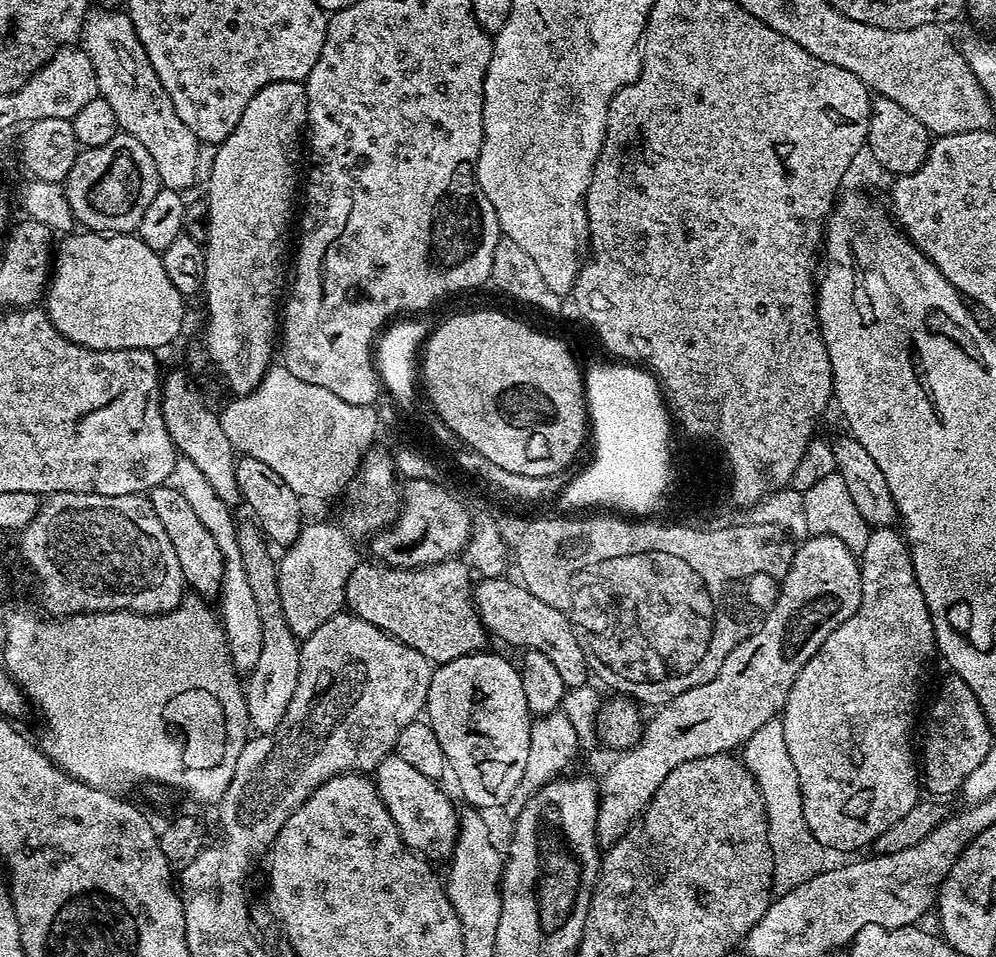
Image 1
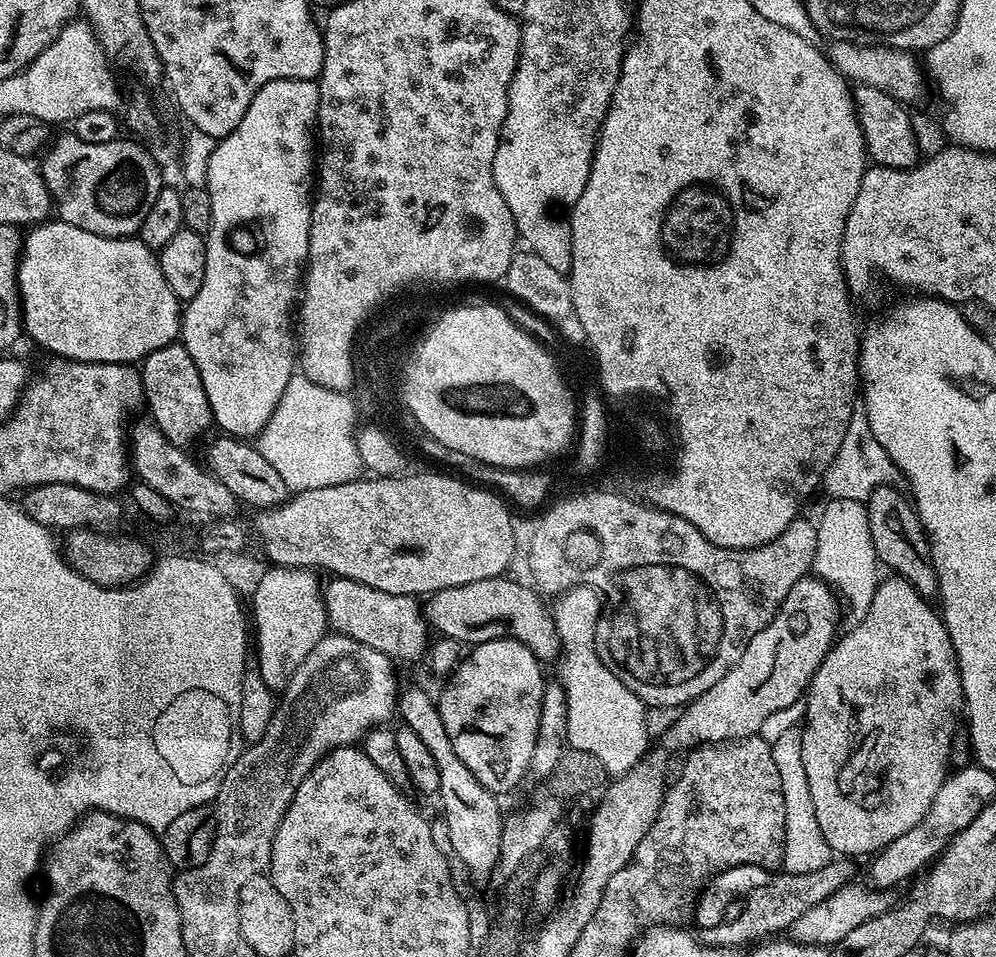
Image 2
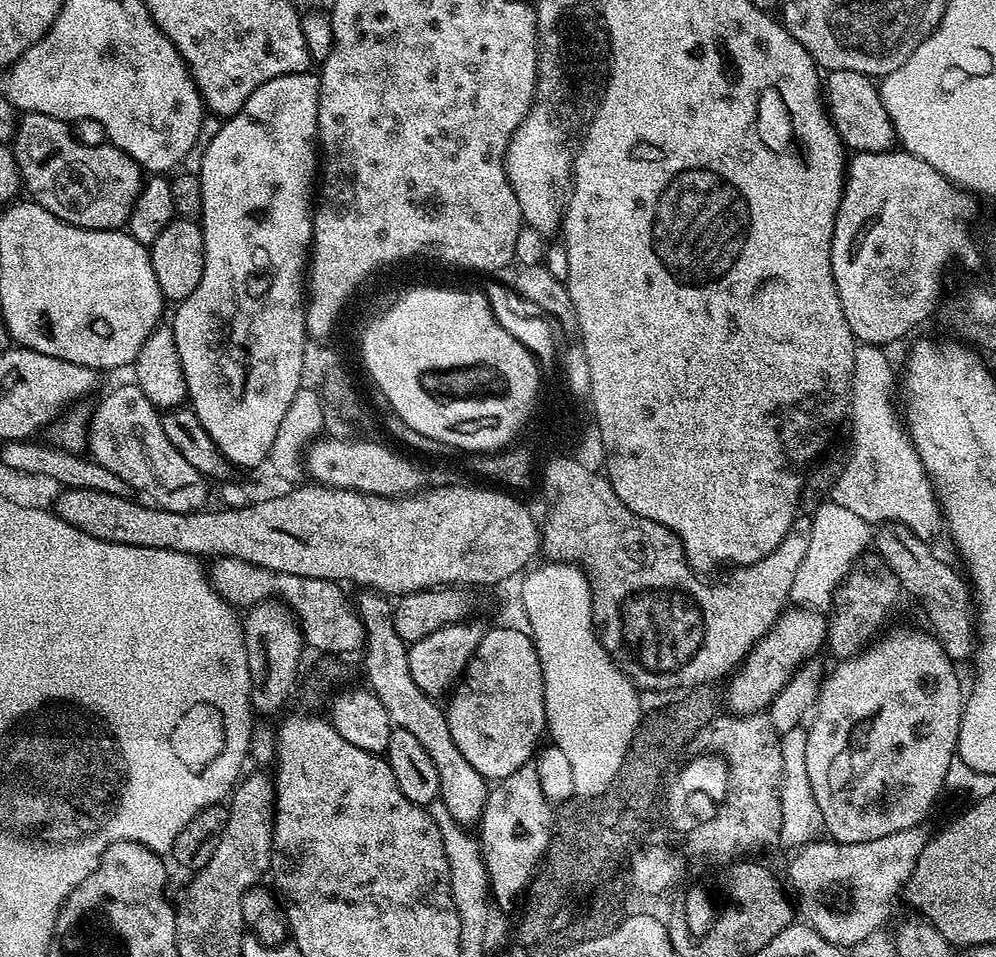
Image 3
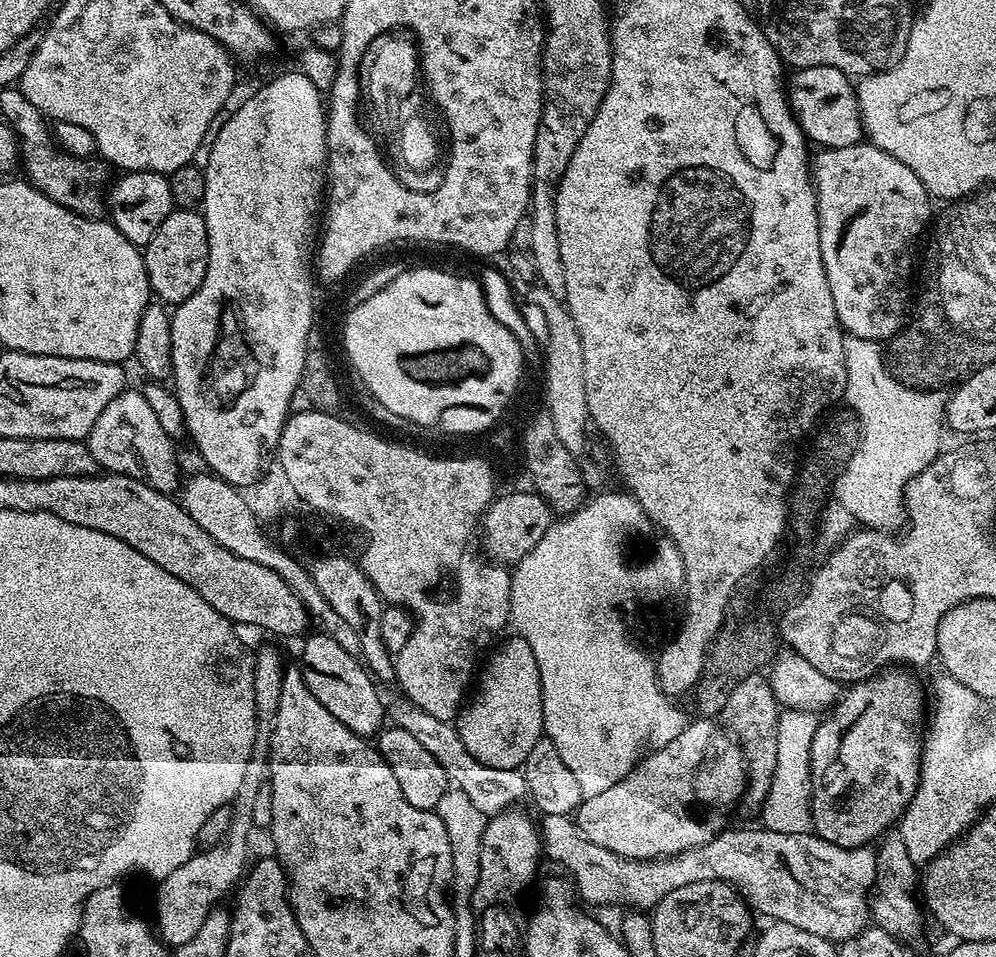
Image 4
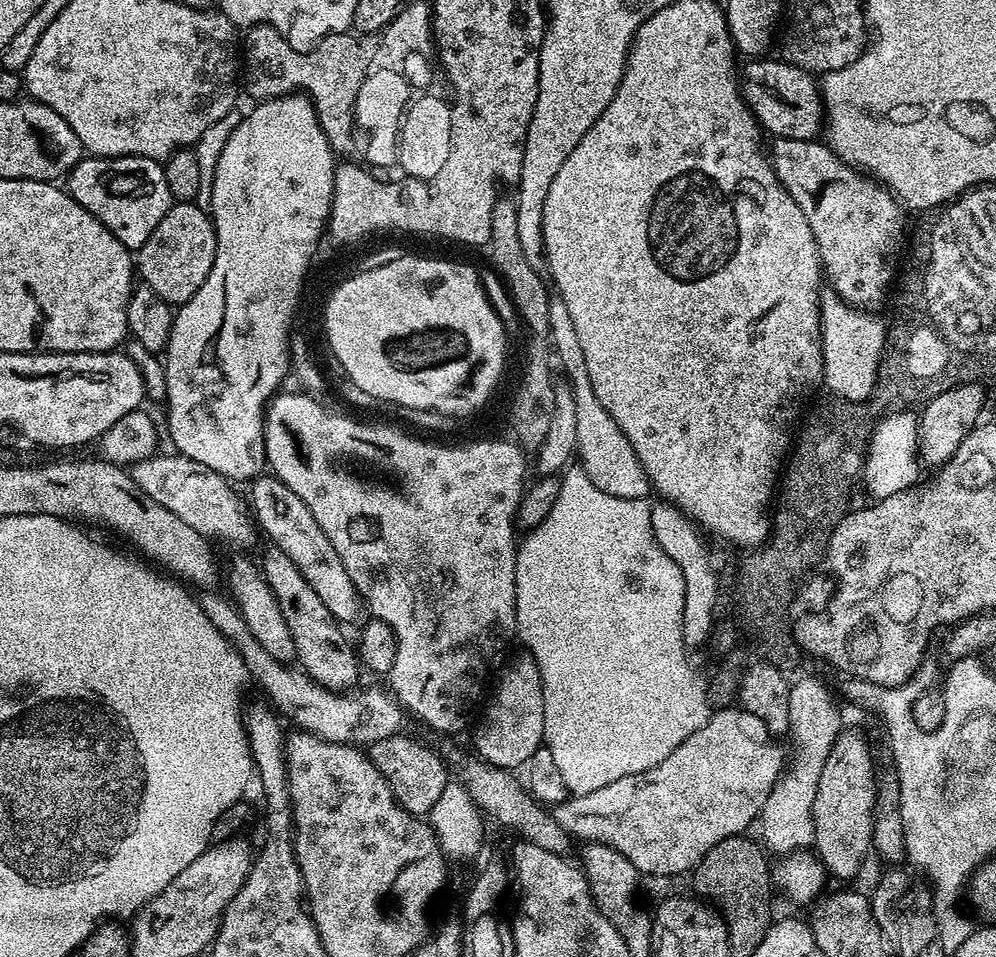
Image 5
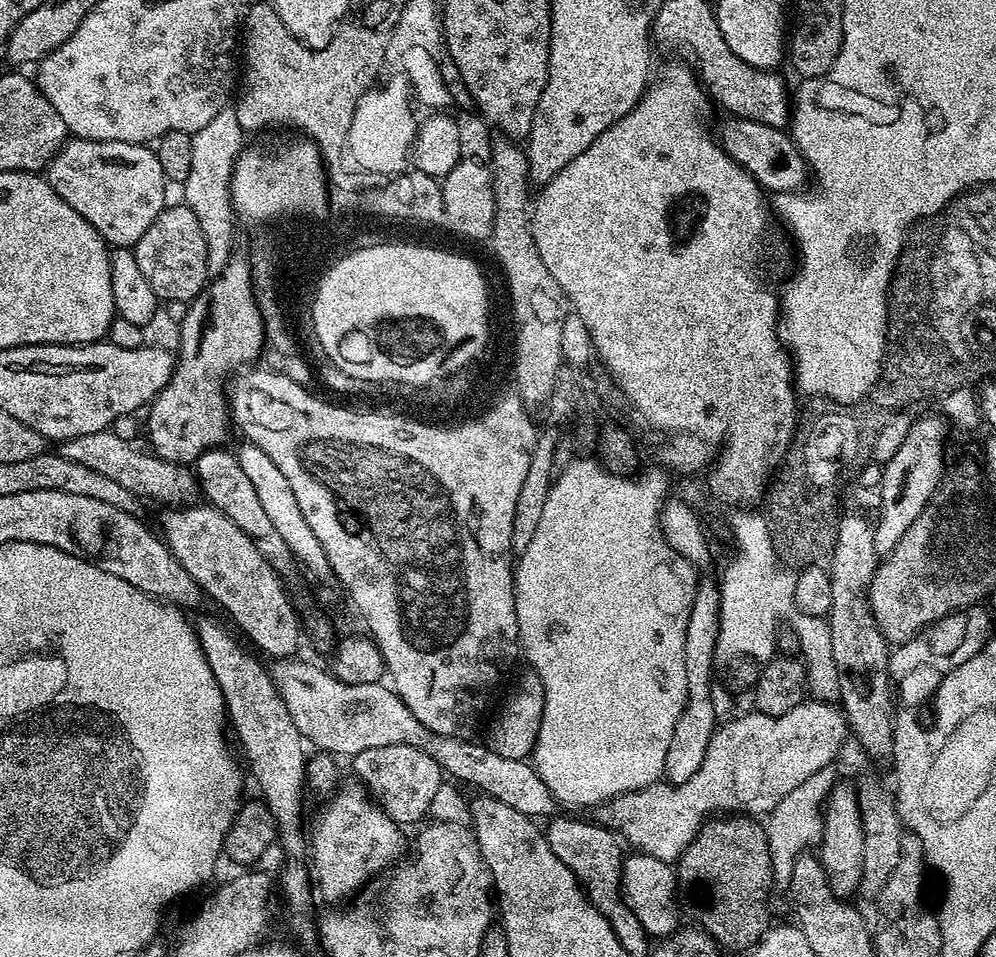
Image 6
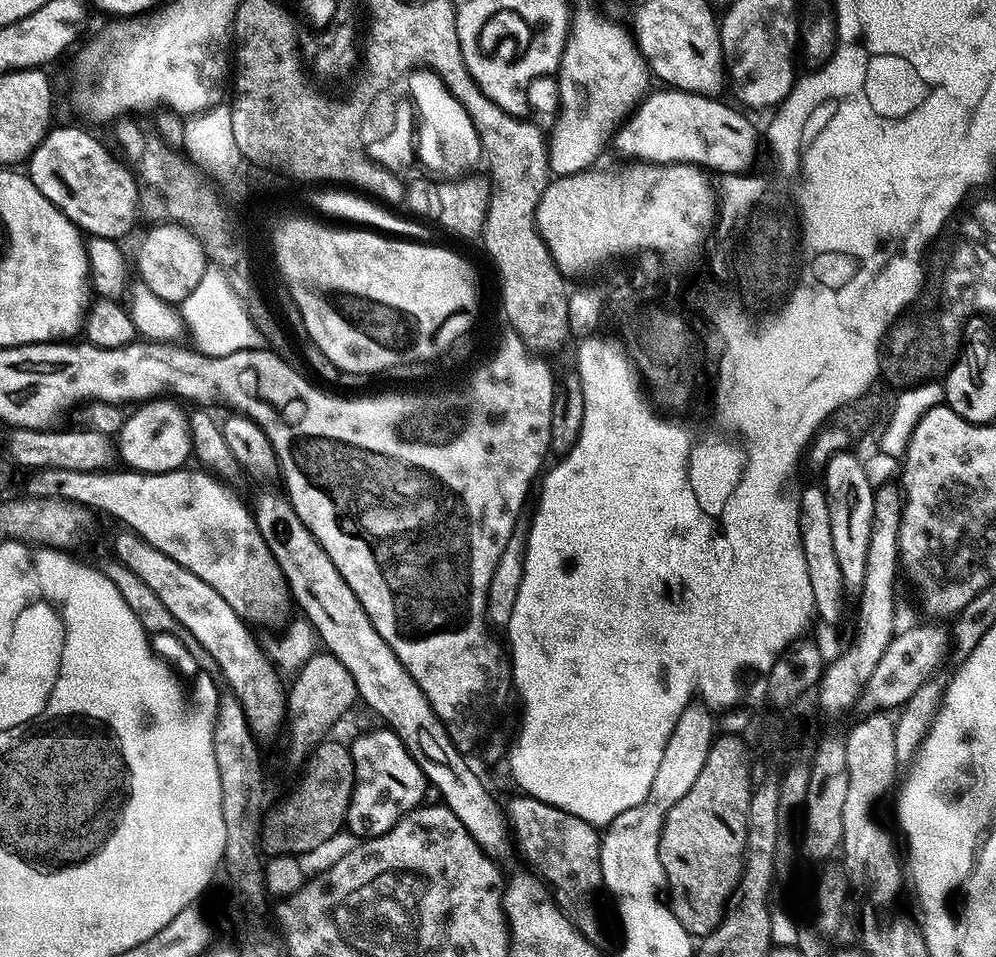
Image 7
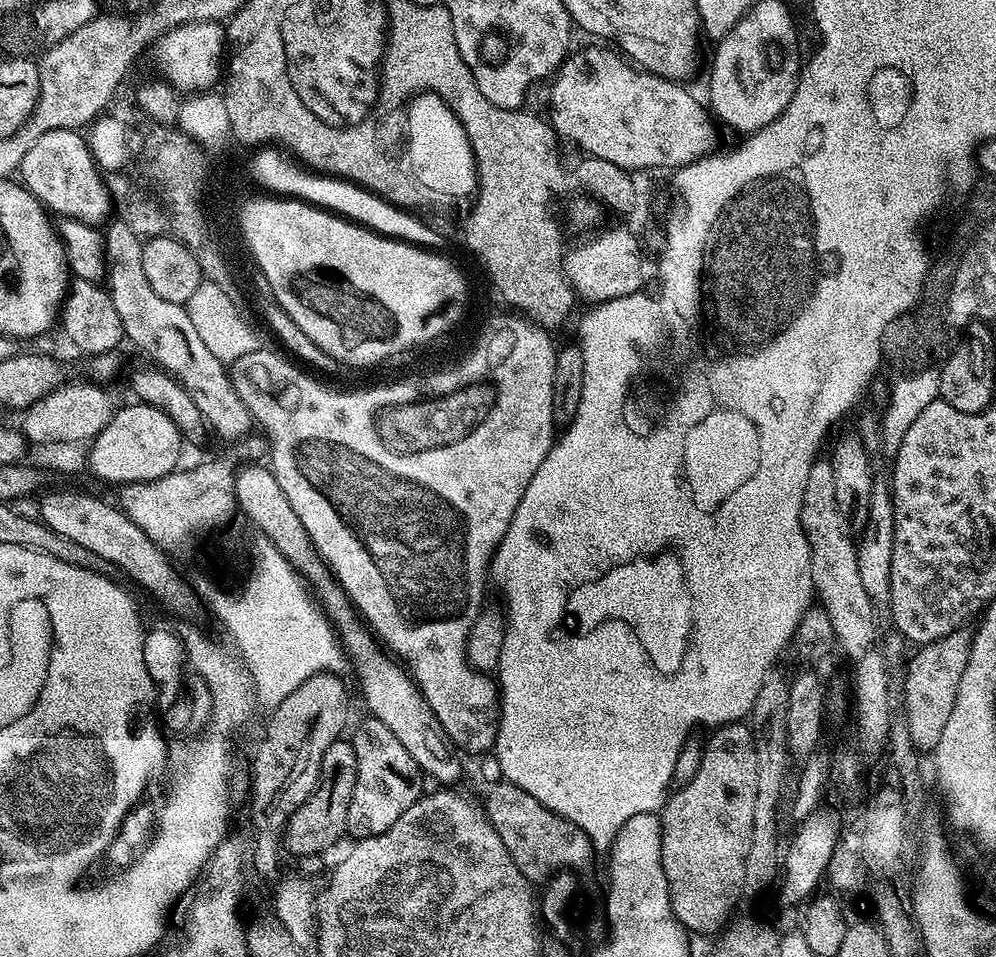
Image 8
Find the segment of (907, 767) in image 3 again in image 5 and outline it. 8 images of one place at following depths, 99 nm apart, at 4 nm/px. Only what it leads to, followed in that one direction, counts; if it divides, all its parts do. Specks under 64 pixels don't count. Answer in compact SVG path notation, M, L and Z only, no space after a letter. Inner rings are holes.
M841 731L836 737L834 746L826 758L826 766L822 766L822 778L818 778L818 794L814 794L812 821L814 822L815 855L829 873L832 872L840 880L848 880L860 872L864 864L864 855L869 855L872 842L872 811L876 809L876 778L878 767L872 761L872 752L868 744L856 732Z

